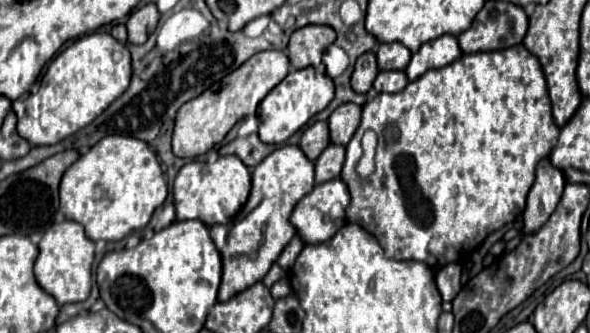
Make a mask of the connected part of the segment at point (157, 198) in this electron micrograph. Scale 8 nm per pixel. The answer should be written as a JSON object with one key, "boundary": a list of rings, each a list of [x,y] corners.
{"boundary":[[[111,134],[101,138],[63,174],[59,198],[65,218],[83,224],[93,242],[117,242],[129,232],[147,226],[155,208],[167,198],[167,182],[147,142]]]}

